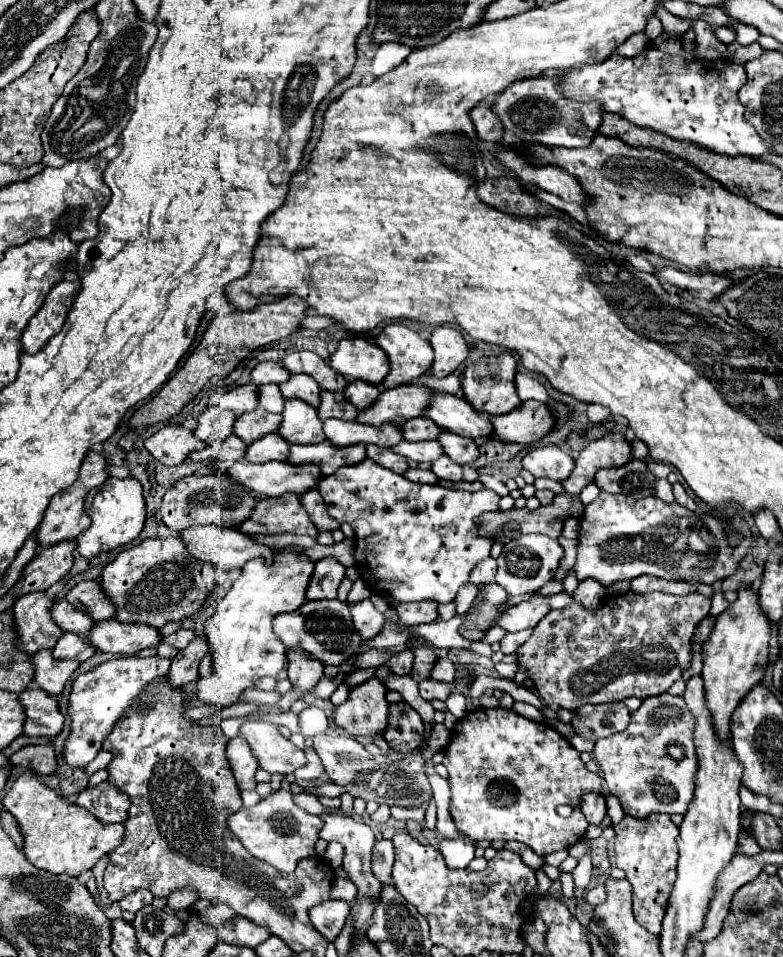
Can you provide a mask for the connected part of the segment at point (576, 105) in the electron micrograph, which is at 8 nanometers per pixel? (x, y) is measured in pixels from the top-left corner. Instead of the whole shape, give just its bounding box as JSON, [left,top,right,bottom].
[492,79,602,147]

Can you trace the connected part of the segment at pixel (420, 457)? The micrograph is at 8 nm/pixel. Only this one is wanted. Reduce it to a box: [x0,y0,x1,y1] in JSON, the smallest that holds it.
[392,441,442,463]

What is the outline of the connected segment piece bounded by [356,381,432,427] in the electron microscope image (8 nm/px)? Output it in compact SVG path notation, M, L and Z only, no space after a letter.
M420 381L386 389L370 407L366 407L366 411L358 411L356 421L376 427L384 423L406 423L408 419L422 415L430 403L430 395L432 391Z

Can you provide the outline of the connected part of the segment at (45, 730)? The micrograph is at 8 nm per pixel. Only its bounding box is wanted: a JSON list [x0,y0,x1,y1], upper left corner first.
[18,689,64,737]

